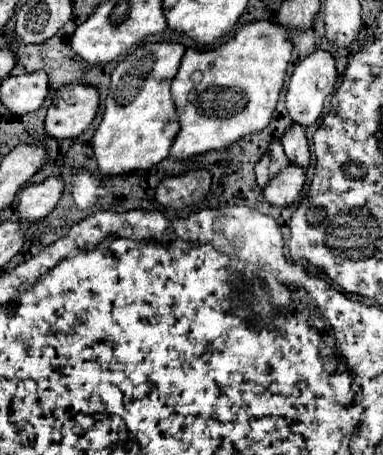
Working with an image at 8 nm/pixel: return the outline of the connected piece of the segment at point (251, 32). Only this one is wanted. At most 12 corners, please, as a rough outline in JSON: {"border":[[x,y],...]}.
{"border":[[273,20],[189,48],[169,156],[267,128],[291,48]]}

